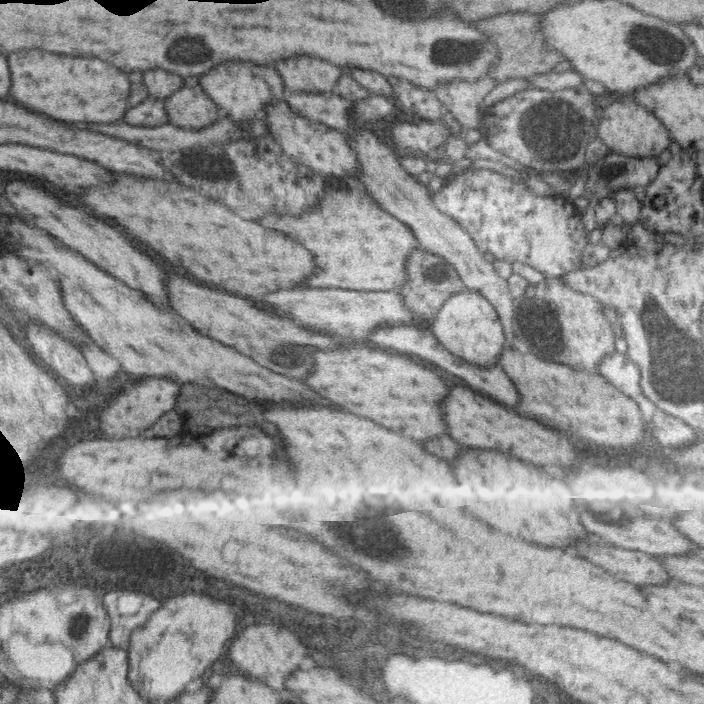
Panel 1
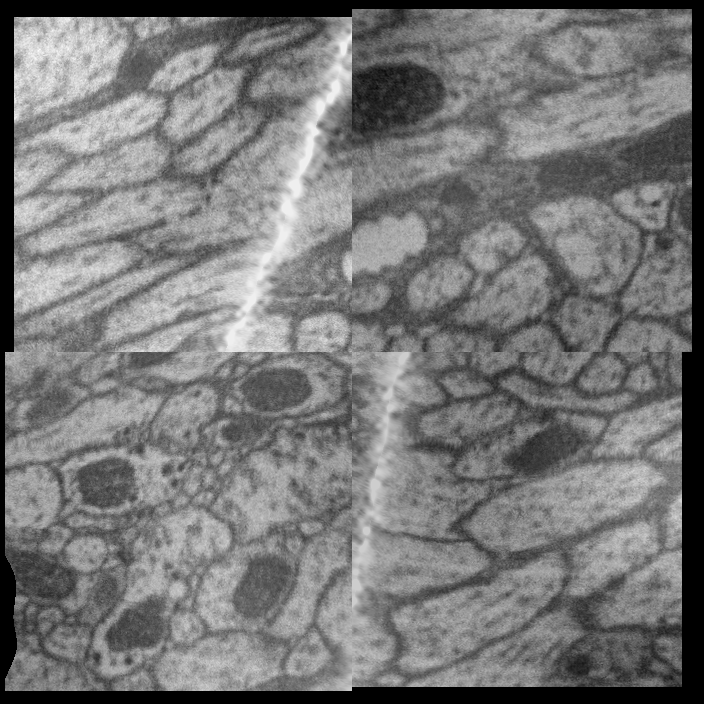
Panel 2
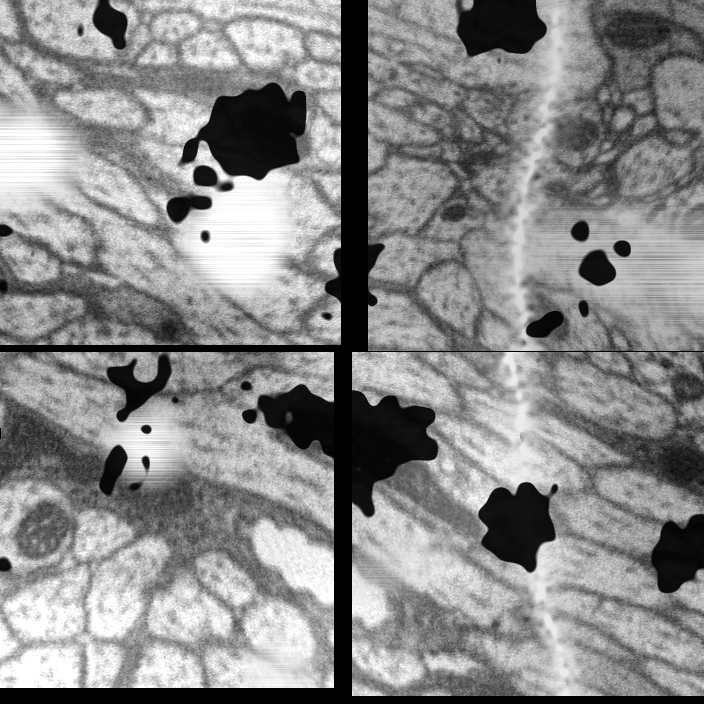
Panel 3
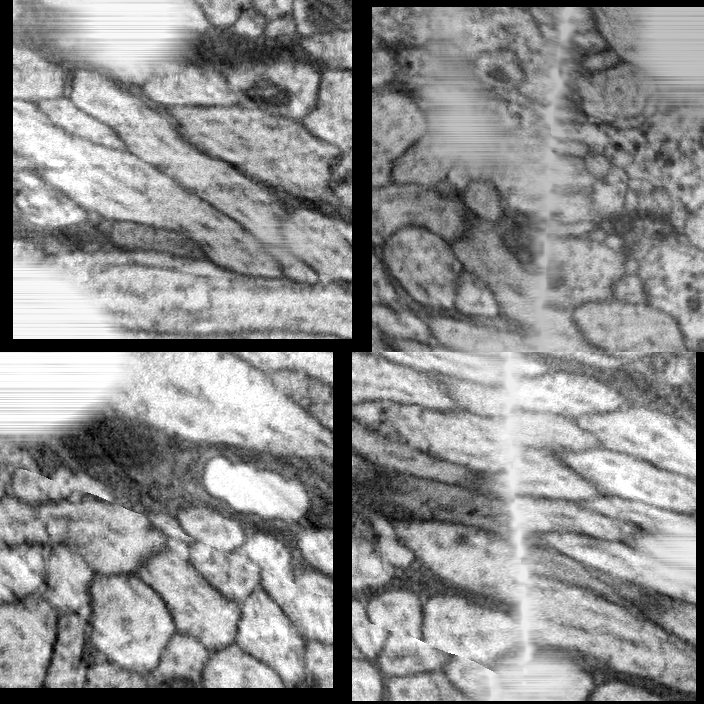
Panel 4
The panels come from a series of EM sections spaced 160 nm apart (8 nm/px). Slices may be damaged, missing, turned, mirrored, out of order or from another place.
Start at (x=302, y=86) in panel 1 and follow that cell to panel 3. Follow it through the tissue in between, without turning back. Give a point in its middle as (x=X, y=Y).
(x=328, y=48)

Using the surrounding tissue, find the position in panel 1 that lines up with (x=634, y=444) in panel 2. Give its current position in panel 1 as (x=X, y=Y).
(x=160, y=177)

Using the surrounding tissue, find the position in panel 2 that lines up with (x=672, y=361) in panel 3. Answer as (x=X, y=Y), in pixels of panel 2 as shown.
(x=114, y=616)

